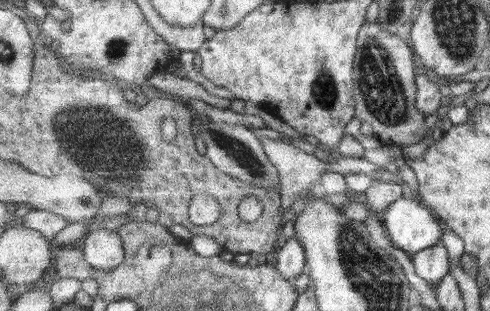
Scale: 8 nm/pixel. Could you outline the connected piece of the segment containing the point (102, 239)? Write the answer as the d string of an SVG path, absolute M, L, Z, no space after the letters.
M103 227L87 235L83 246L87 261L97 269L115 271L125 261L125 245L116 230Z

